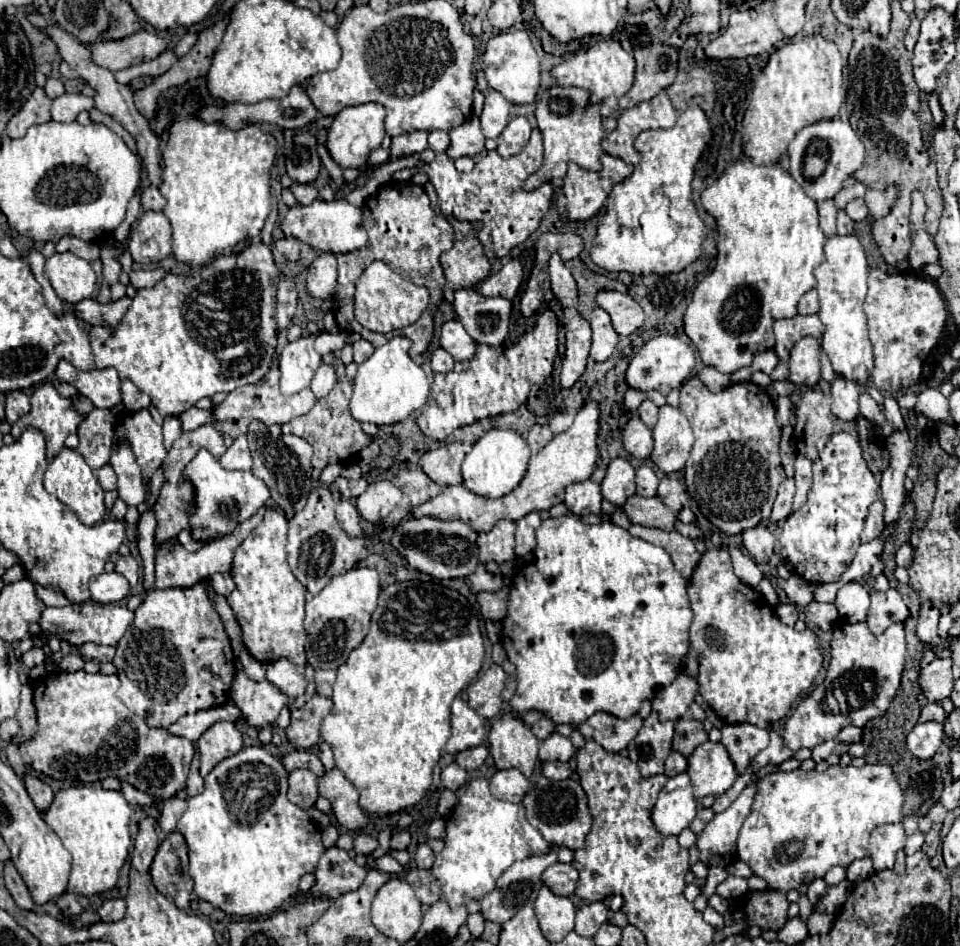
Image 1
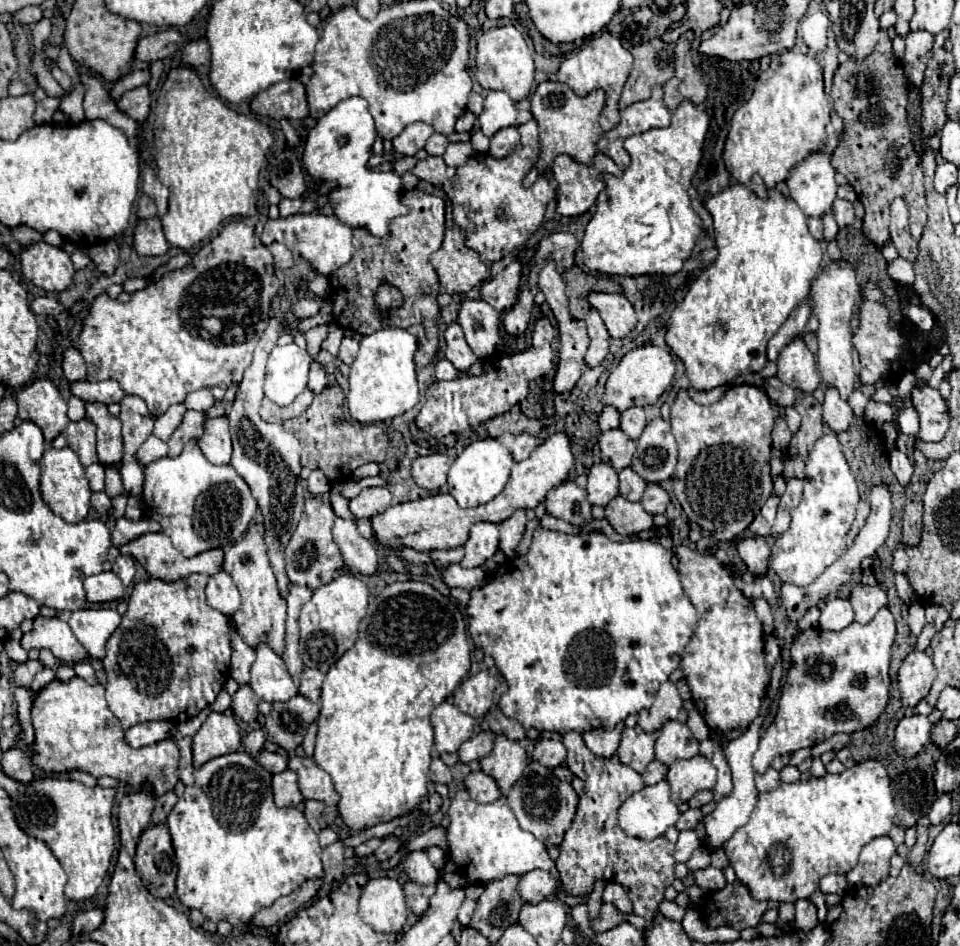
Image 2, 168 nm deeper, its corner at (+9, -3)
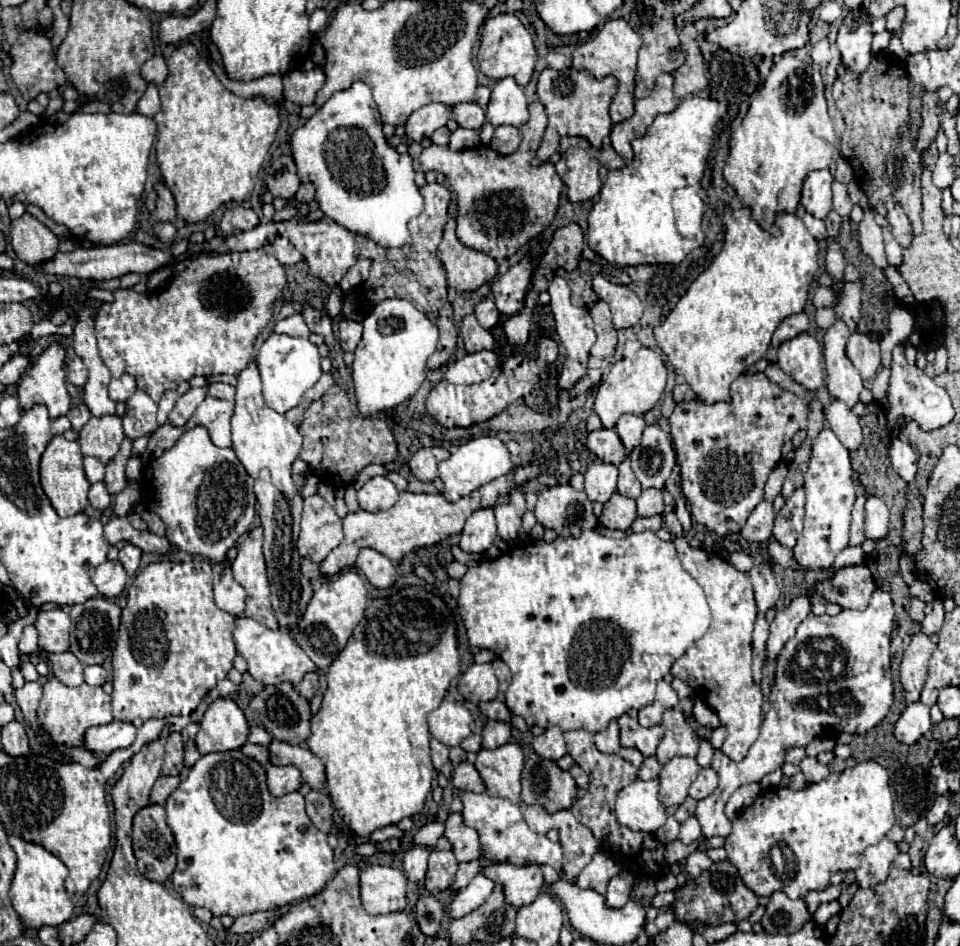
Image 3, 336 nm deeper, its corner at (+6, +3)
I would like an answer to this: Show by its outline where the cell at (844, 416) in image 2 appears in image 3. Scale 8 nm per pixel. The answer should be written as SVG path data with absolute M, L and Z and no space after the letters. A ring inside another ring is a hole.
M833 400L831 406L825 410L825 418L829 422L829 428L837 434L837 438L843 442L847 450L859 448L861 444L859 418L851 412L851 408L845 402Z

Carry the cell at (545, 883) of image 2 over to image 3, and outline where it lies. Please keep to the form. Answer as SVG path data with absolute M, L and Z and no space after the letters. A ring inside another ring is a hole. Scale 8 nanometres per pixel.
M491 864L481 870L483 876L491 878L493 882L501 882L505 888L505 900L513 904L515 908L521 908L525 904L531 904L545 884L541 866L529 864L529 866L511 866L511 864Z

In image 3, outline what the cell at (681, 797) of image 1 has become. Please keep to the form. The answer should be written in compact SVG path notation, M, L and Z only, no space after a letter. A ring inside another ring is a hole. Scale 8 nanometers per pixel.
M635 780L625 786L617 796L615 814L621 826L649 834L657 832L667 820L667 810L659 802L659 780Z

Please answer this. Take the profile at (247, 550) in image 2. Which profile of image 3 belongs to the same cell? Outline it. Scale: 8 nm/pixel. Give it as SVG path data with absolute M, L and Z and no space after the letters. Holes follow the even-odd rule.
M253 528L245 540L237 544L237 558L231 564L235 580L247 592L247 606L241 616L255 618L263 626L271 630L279 630L277 618L271 610L271 590L267 582L267 568L265 558L261 552L263 546L263 528Z

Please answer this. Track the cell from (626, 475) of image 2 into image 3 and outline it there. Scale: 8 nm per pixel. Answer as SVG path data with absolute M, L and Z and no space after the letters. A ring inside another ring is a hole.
M623 460L623 462L619 464L619 484L617 484L617 492L623 494L623 496L637 498L637 496L641 494L641 490L643 490L643 488L641 488L637 476L633 474L629 460Z

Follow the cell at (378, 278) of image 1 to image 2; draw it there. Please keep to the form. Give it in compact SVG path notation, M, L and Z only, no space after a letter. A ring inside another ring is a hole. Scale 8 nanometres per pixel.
M388 284L380 286L376 292L376 304L382 310L396 308L396 306L400 306L400 292L396 292L396 288L388 288Z

